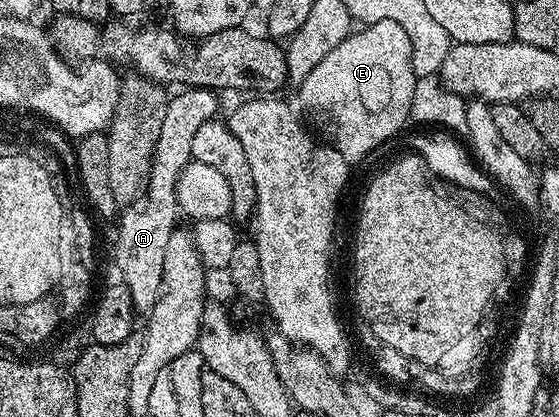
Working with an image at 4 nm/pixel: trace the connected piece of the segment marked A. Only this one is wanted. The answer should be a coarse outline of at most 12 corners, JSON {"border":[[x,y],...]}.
{"border":[[218,94],[170,96],[149,180],[126,204],[111,261],[148,314],[178,224],[177,180]]}

